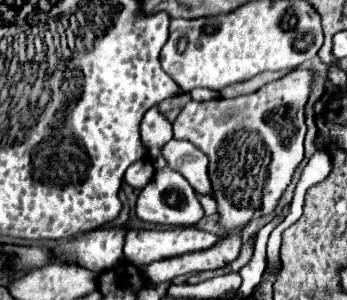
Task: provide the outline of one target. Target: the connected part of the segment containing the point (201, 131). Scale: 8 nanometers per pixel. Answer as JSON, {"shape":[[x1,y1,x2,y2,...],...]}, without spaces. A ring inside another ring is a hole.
{"shape":[[298,68,288,76,266,84,254,94,232,100,190,100,180,110,178,118,172,122,174,138,188,138,210,158,208,172,214,186,214,198,218,202,218,214,222,226,228,228,228,236,222,236,220,244,216,244,216,248,208,248,208,252,192,252,188,256,148,264,148,268,142,270,152,284,170,282,172,278,184,274,224,268,238,258,242,246,240,228,250,220,276,210,284,190,304,158,304,106,312,92,312,82,314,72],[272,126,278,126,278,130]]}

